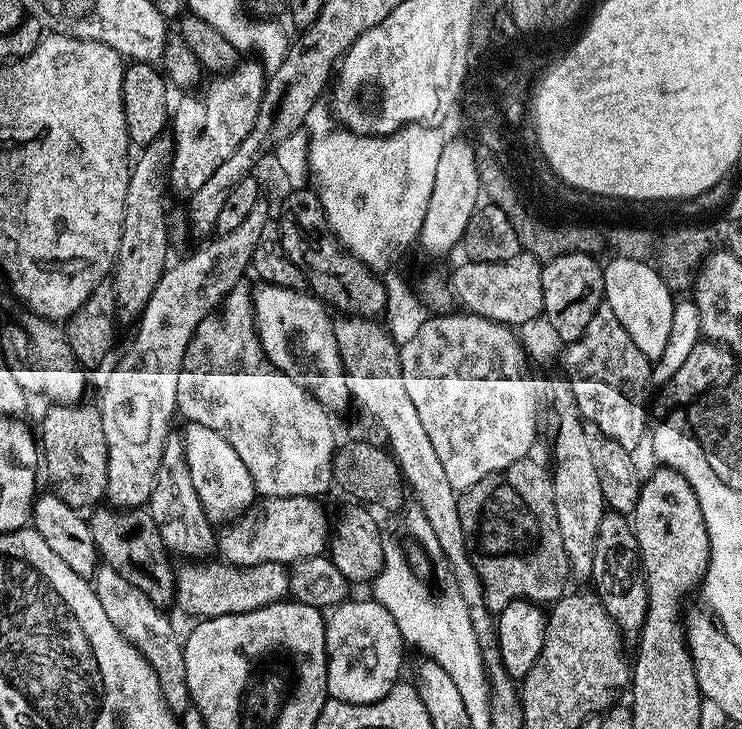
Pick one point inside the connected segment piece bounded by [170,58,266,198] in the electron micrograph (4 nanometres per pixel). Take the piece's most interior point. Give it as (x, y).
(208, 125)

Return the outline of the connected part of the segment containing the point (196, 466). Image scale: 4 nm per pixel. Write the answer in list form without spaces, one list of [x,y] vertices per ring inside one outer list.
[[[185,423],[183,427],[186,466],[190,466],[190,478],[194,481],[194,490],[198,490],[198,498],[209,520],[231,522],[245,515],[251,509],[248,507],[258,500],[257,486],[252,480],[250,470],[246,470],[246,462],[238,458],[234,446],[230,446],[230,442],[226,442],[226,438],[218,434],[218,430],[190,423]]]

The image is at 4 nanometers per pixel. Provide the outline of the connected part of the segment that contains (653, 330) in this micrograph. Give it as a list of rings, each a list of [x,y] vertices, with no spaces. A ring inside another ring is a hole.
[[[616,256],[603,265],[604,298],[606,306],[622,322],[626,334],[649,358],[658,358],[666,350],[670,338],[670,322],[674,318],[674,294],[659,271],[651,263],[632,261],[630,257]]]

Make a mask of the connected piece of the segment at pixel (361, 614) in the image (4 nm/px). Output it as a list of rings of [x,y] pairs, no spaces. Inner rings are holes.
[[[344,600],[331,609],[324,629],[329,697],[353,704],[369,704],[380,700],[401,679],[400,667],[404,664],[406,645],[394,618],[390,618],[390,610],[376,600]]]

